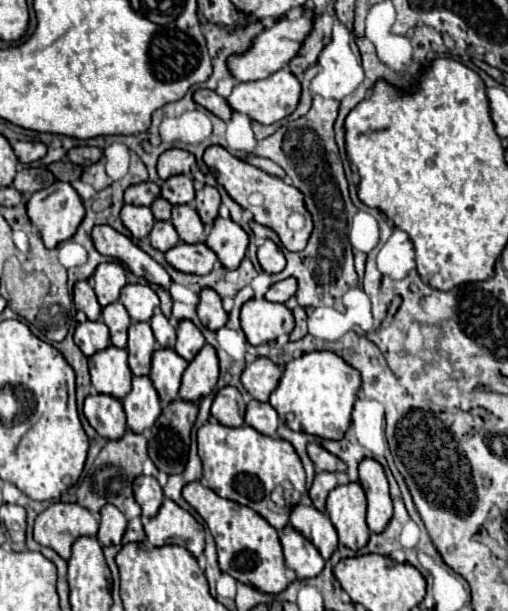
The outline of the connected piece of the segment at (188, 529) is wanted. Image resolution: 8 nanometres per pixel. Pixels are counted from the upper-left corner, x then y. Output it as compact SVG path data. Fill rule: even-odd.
M171 500L163 502L157 516L143 518L143 528L151 546L177 544L187 548L195 558L205 550L203 526Z

